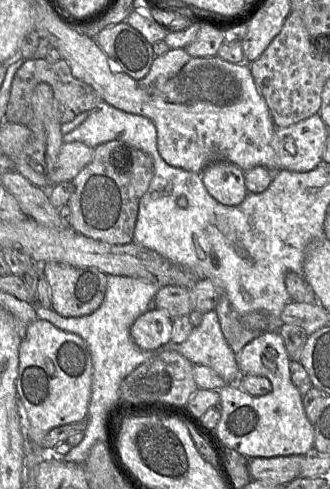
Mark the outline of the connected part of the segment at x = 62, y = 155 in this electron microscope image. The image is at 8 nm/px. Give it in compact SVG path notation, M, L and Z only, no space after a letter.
M82 142L63 143L53 171L48 172L50 188L72 181L91 162L93 151Z

